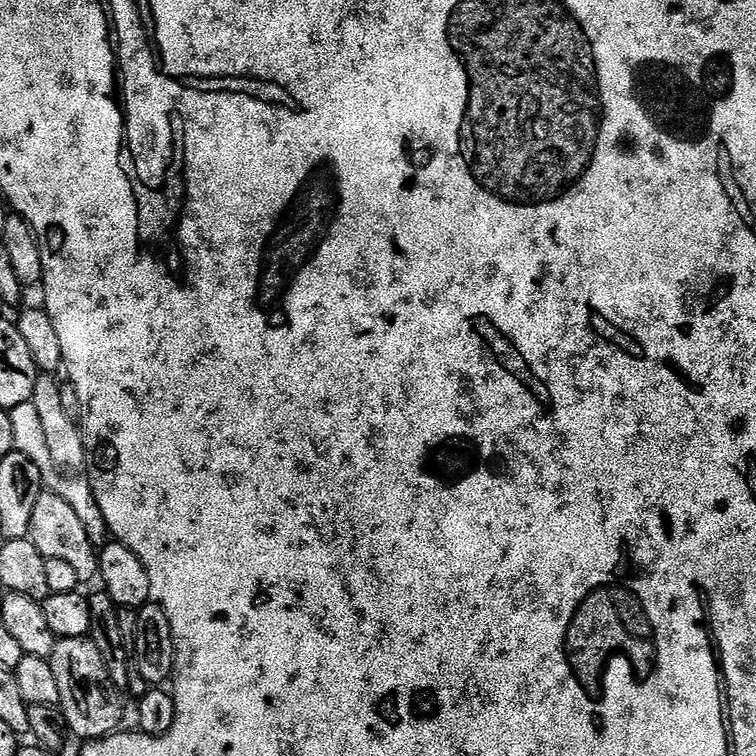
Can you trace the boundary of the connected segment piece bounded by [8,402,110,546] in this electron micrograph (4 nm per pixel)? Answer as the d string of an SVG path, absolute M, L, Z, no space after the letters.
M29 402L11 409L8 412L8 417L12 427L13 449L26 454L26 458L30 458L30 462L34 462L34 466L38 466L38 470L44 479L45 489L66 498L66 502L70 502L74 514L78 514L82 526L86 526L86 534L92 544L103 546L109 543L110 533L106 526L106 518L102 518L102 510L98 510L98 502L94 498L92 487L88 484L87 479L71 480L68 477L71 475L65 474L57 468L54 458L50 456L50 446L46 446L46 434L42 434L42 422L38 418L38 410L34 410L34 406Z

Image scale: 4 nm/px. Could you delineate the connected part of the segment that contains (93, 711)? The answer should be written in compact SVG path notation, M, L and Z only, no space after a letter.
M88 636L82 638L66 638L57 640L51 657L54 678L58 682L58 694L60 695L59 707L64 712L68 723L69 733L73 737L81 736L81 741L103 740L104 737L112 735L121 727L124 720L124 708L120 705L121 689L114 686L110 678L110 670L106 670L106 662L102 662L102 654L98 646Z

